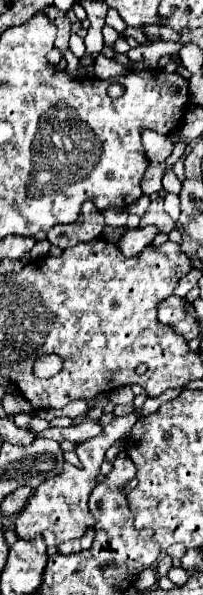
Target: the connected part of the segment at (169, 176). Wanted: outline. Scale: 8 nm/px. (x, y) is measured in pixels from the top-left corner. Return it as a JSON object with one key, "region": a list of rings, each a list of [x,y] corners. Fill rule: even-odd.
{"region":[[[167,167],[167,171],[163,173],[163,187],[165,187],[165,191],[169,191],[169,193],[179,193],[179,191],[181,191],[181,181],[177,179],[173,167]]]}

